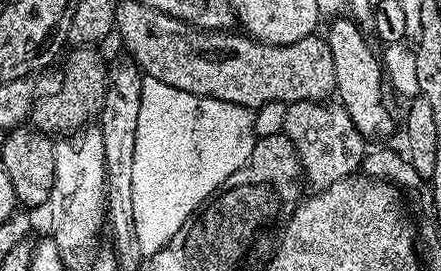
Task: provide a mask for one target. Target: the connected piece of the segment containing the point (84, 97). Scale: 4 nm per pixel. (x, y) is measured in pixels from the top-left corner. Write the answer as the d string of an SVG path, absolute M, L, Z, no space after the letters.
M72 47L67 50L64 61L64 74L60 86L53 93L37 100L30 110L31 128L49 135L67 135L75 129L95 122L100 116L100 106L108 90L109 66L100 58L101 50L96 47Z

